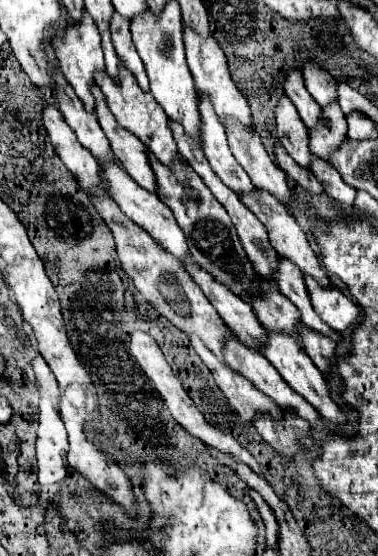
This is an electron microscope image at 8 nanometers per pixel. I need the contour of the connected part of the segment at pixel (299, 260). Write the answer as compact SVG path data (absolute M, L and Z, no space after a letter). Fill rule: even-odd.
M255 190L251 196L243 196L243 204L247 204L251 208L251 212L261 220L261 224L267 228L267 234L269 234L269 242L271 246L275 248L275 252L287 260L291 260L305 276L311 276L321 288L329 290L331 288L331 280L325 272L325 268L319 264L313 248L309 246L307 242L307 236L305 232L299 228L299 224L295 222L295 218L269 194L269 192L263 192L263 190Z

